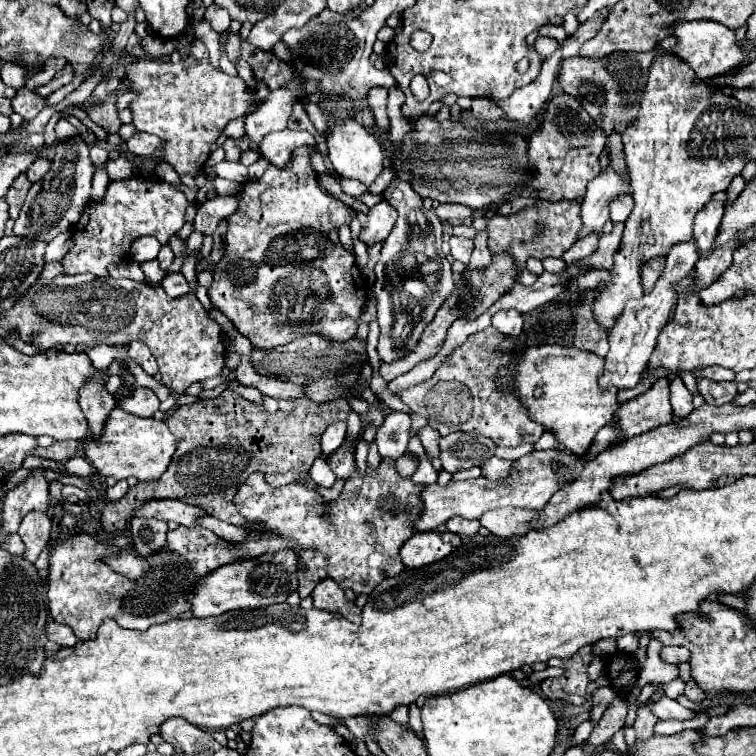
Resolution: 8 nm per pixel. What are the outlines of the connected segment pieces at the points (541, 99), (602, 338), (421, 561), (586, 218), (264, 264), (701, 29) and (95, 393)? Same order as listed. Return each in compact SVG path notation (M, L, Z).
M559 47L553 55L543 59L541 73L531 85L515 89L513 95L509 95L509 99L505 99L505 103L497 103L497 107L501 107L509 119L515 119L515 121L521 121L523 125L527 125L533 117L539 115L543 105L549 101L551 87L559 73L561 61L563 61L563 57L561 57L561 47Z
M585 291L575 303L575 339L577 349L593 351L599 357L605 357L609 351L607 331L601 331L601 325L593 319L593 299L595 291Z
M417 531L413 537L405 541L399 555L405 567L415 569L427 563L435 563L447 557L453 549L461 545L461 537L455 533L441 533L441 531Z
M609 167L587 185L587 193L581 205L581 219L583 219L581 237L591 231L601 233L601 227L605 225L605 221L609 221L609 203L619 193L625 193L625 191L629 191L629 179L619 177Z
M303 145L293 155L291 167L269 169L261 179L247 181L239 193L239 207L227 217L225 253L215 265L213 285L209 287L211 303L227 315L257 349L273 349L307 333L321 333L335 341L347 341L357 333L357 321L367 301L367 283L355 267L355 253L329 239L333 229L349 225L355 211L319 189L317 173L311 165L315 147Z
M701 19L681 21L673 27L673 35L679 39L679 45L673 49L673 53L689 63L697 79L713 79L713 75L727 75L729 71L741 67L745 61L745 49L735 39L735 31L729 31L729 27L721 27L721 23Z
M89 381L81 387L81 395L79 395L79 405L87 417L89 423L89 431L91 431L91 439L99 439L101 431L105 427L107 415L117 407L115 399L111 393L107 393L105 383L101 381Z

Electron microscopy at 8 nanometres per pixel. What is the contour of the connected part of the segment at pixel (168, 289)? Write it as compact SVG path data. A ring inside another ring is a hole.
M167 273L159 285L163 287L163 291L169 297L181 297L181 295L189 293L189 285L181 273Z

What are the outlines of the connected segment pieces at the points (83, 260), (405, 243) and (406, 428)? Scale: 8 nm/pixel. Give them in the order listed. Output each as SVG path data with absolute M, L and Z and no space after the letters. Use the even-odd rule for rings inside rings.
M131 177L111 181L101 201L91 201L73 227L73 247L61 259L63 275L91 273L95 277L109 277L109 265L129 259L131 245L143 235L153 235L161 245L167 245L171 235L185 225L187 199L181 191L161 179Z
M393 179L383 195L399 211L399 219L381 249L371 291L377 297L377 321L381 327L377 351L383 363L393 363L413 351L421 331L453 293L455 279L441 251L441 219L423 207L421 197L403 179Z
M391 411L375 433L375 445L379 449L381 459L401 457L407 451L409 437L411 437L411 417L401 411Z

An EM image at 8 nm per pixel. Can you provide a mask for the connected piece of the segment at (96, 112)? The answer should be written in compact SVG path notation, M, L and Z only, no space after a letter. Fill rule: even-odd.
M111 95L103 103L87 107L87 115L91 117L91 121L97 123L99 127L103 127L109 133L117 133L117 129L121 127L121 121L119 121L119 115L117 115L117 109L115 109L115 99L117 97Z

